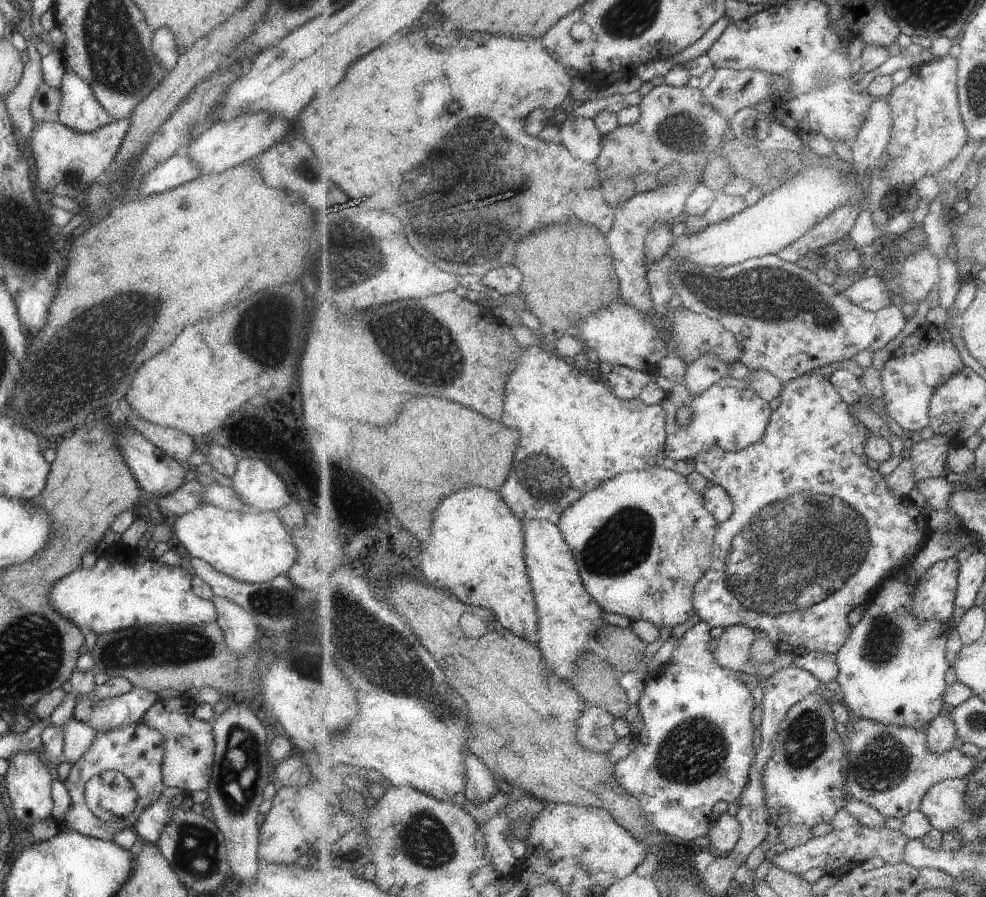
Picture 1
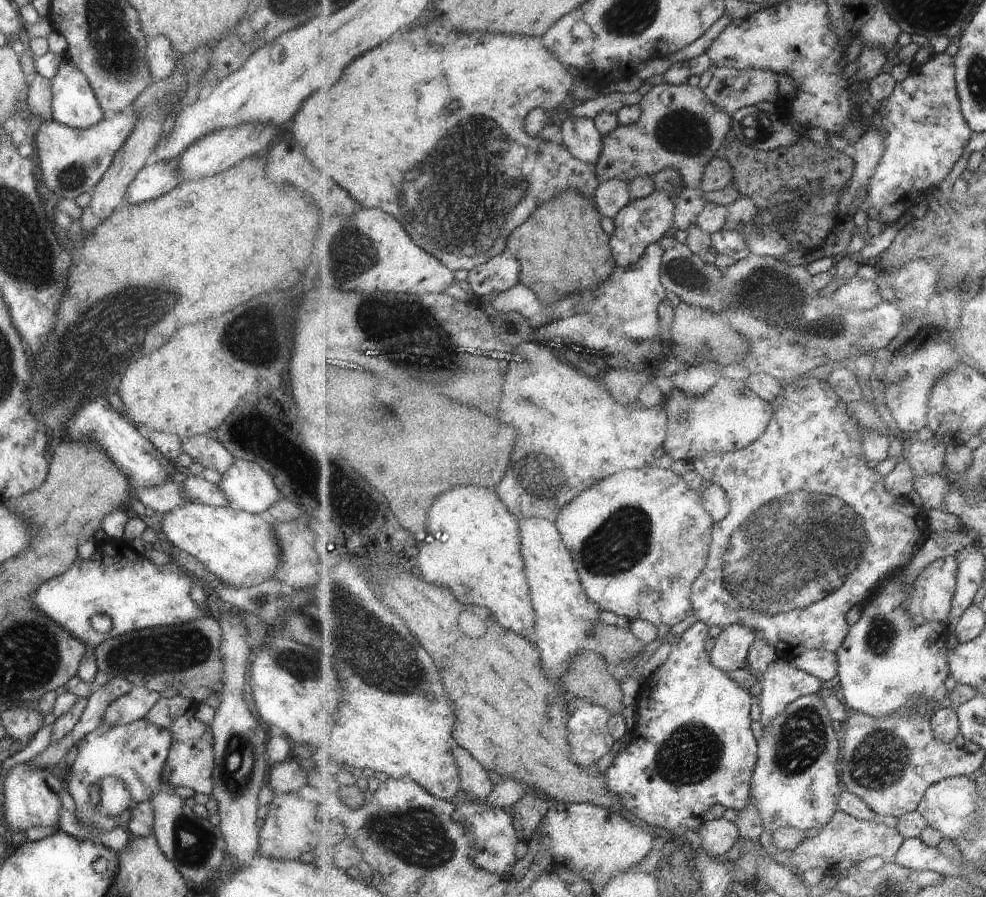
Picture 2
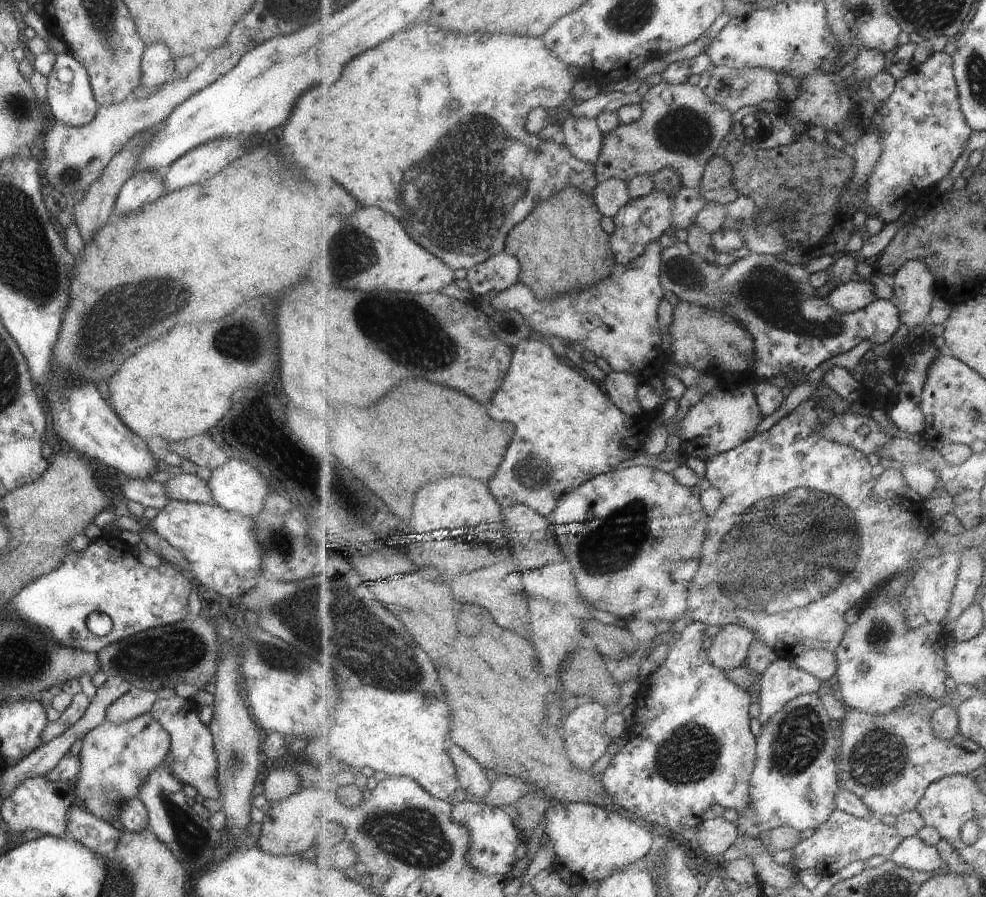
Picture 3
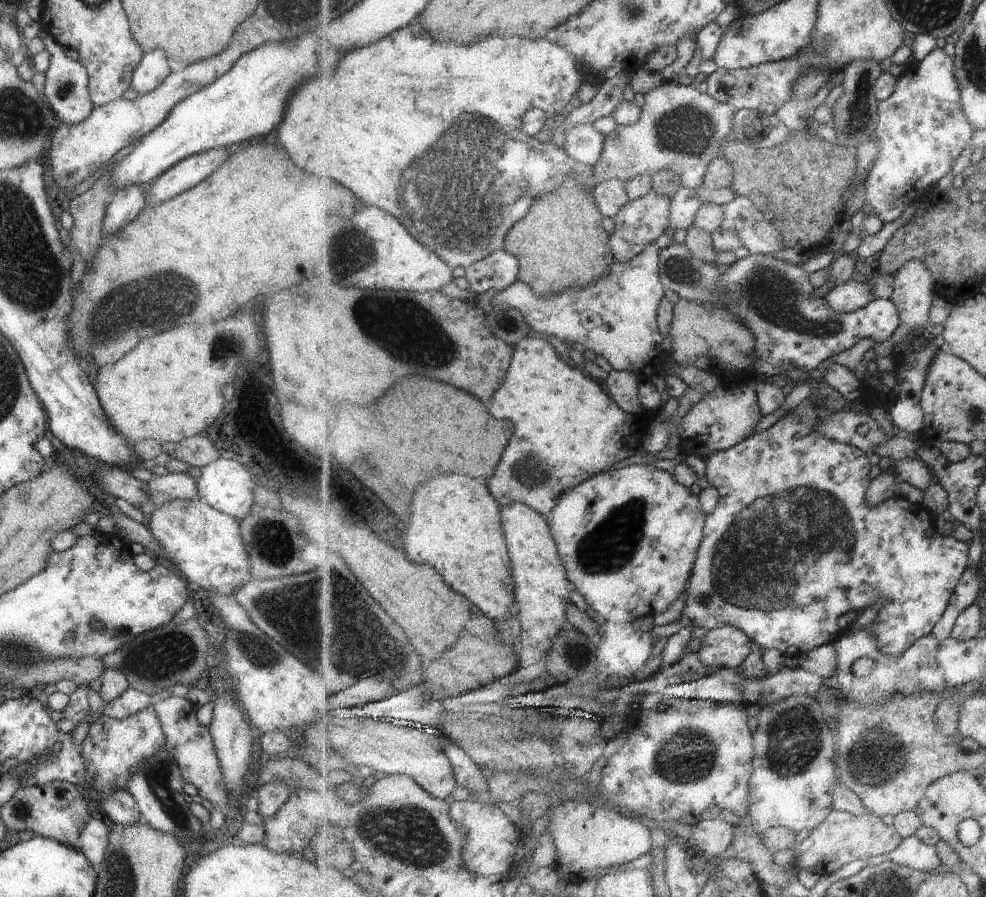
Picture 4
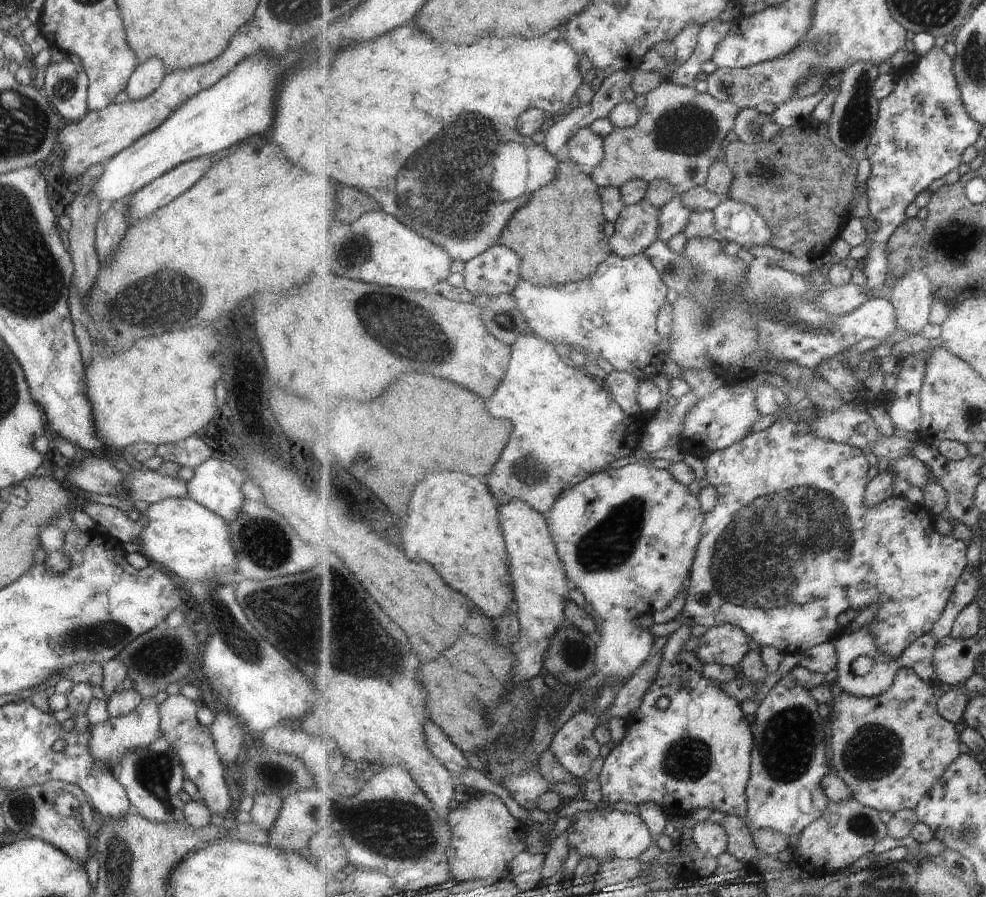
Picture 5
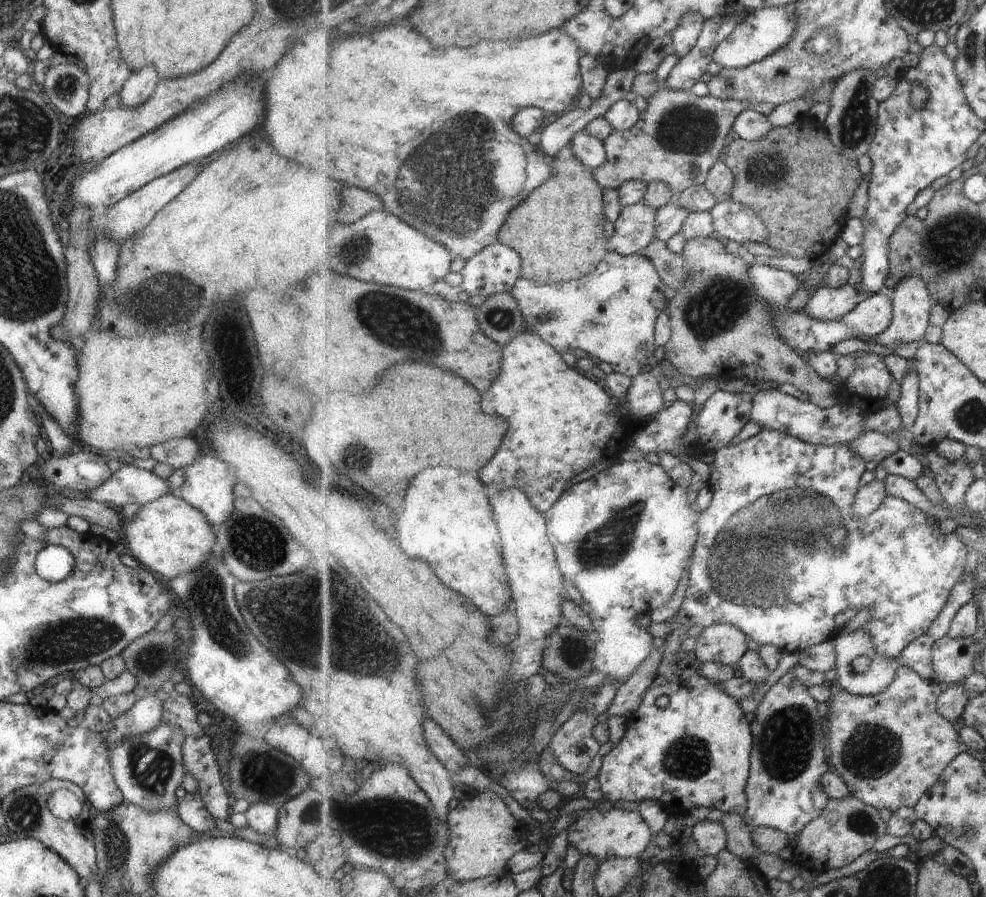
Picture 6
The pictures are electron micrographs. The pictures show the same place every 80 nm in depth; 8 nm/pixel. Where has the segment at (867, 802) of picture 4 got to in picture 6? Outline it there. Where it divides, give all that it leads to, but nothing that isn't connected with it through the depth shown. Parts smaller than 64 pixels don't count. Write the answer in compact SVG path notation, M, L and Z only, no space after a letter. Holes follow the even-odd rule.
M902 667L896 674L895 682L892 682L887 690L876 694L875 696L854 695L847 692L845 689L839 690L839 692L833 694L832 699L828 704L829 714L826 720L826 743L829 762L835 766L835 770L837 770L837 773L841 775L841 778L847 783L847 786L850 788L850 792L854 797L857 797L861 802L874 806L879 810L887 808L887 810L891 810L894 813L903 807L915 808L918 805L919 800L921 800L921 797L932 786L935 786L940 781L946 768L959 756L959 753L961 753L960 737L957 736L955 726L943 717L942 714L939 714L938 711L938 700L939 697L942 696L943 691L944 686L937 680L932 681L924 679L922 675L917 674L911 667Z

